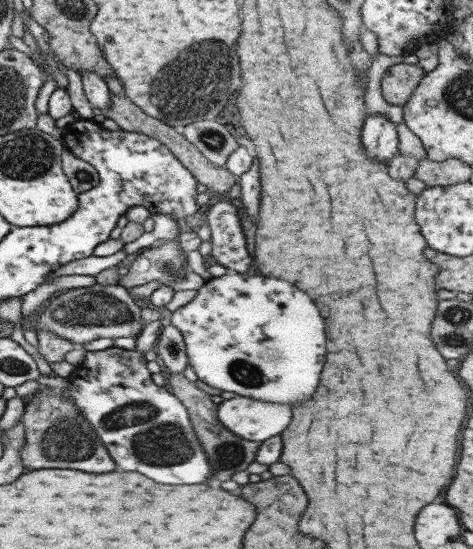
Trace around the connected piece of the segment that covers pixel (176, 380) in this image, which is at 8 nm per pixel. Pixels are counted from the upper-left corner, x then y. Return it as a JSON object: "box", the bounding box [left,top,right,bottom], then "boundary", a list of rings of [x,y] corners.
{"box":[168,372,260,482],"boundary":[[[170,372],[168,377],[168,384],[172,394],[185,406],[187,415],[195,432],[196,439],[202,445],[202,451],[208,459],[208,464],[212,468],[212,476],[210,480],[218,480],[224,482],[228,480],[234,472],[246,470],[246,466],[254,460],[256,450],[260,443],[244,440],[224,428],[216,420],[216,405],[210,401],[210,395],[198,389],[193,382],[188,381],[181,372]]]}

